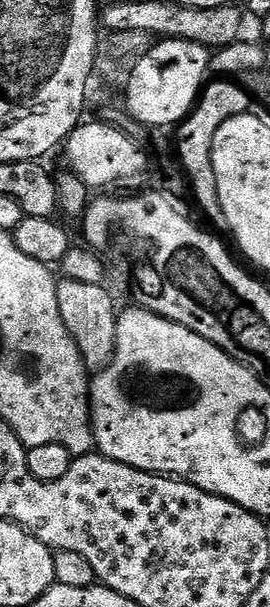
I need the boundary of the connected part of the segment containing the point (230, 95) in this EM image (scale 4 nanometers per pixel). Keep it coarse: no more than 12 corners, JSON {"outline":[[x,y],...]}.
{"outline":[[214,80],[177,127],[176,157],[210,218],[222,218],[212,144],[251,113],[234,80]]}

